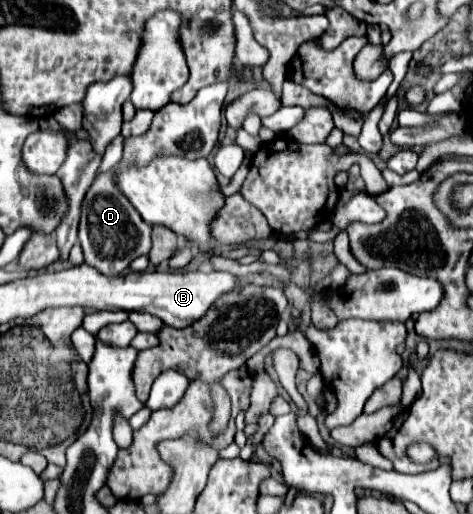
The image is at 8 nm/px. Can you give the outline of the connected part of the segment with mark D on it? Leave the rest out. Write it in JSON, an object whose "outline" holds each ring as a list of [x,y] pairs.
{"outline":[[[116,168],[106,174],[100,174],[90,186],[84,198],[78,230],[78,240],[82,244],[86,264],[106,276],[122,274],[134,258],[146,254],[150,250],[150,230],[152,230],[150,224],[146,224],[140,218],[140,214],[136,214],[136,210],[130,206],[130,202],[116,190],[116,184],[112,184],[114,172]]]}

